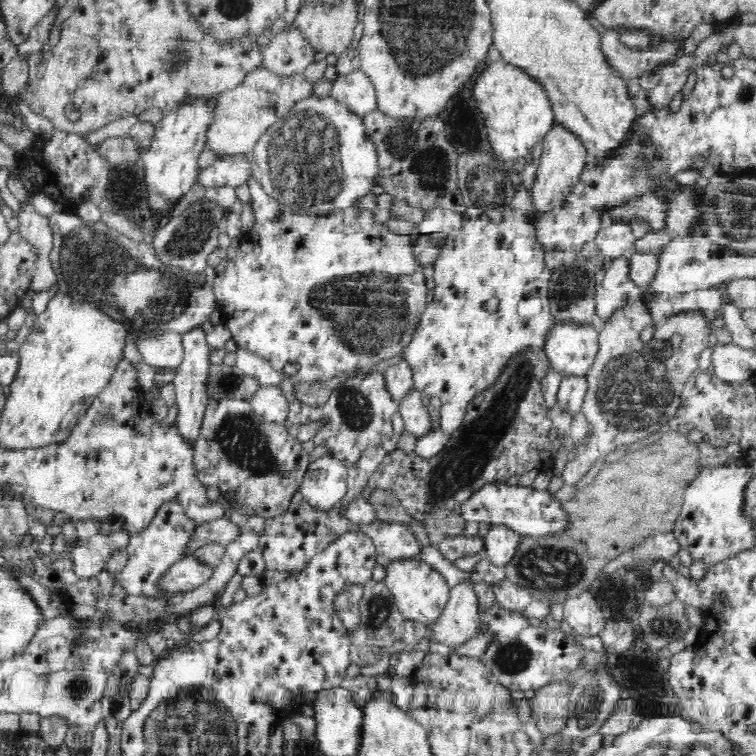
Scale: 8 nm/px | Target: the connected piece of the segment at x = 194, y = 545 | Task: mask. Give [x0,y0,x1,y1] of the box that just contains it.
[185,515,241,555]

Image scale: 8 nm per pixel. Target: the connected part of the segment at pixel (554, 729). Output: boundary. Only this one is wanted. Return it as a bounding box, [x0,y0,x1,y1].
[531,682,569,741]

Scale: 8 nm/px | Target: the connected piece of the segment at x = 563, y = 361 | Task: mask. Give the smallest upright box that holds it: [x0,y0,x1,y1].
[544,322,598,378]

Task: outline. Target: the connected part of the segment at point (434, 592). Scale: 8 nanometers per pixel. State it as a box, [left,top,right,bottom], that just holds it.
[384,555,451,628]

